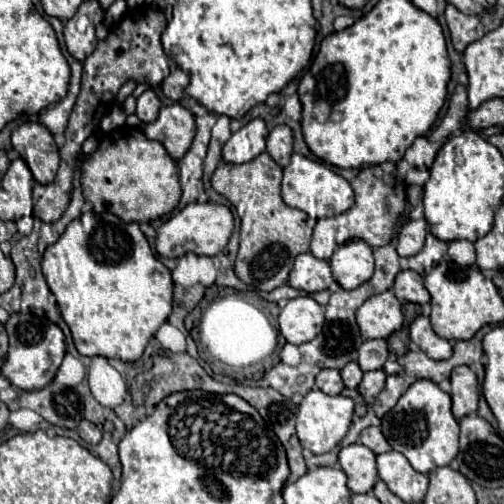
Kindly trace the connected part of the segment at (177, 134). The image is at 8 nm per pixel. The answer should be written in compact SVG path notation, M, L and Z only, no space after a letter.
M180 104L162 106L158 118L146 124L144 134L150 140L158 140L174 160L180 160L188 152L196 134L194 116Z

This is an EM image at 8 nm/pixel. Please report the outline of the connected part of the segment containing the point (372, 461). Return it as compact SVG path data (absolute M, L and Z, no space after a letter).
M354 442L340 450L338 462L348 476L350 492L364 494L372 490L372 486L378 480L378 474L376 474L376 456L370 448L366 448L360 442Z

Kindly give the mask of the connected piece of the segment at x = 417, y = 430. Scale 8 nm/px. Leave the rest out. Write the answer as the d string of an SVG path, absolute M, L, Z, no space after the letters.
M416 380L382 418L382 434L392 450L404 454L416 472L428 474L434 468L448 466L458 454L458 422L452 416L452 398L432 380Z

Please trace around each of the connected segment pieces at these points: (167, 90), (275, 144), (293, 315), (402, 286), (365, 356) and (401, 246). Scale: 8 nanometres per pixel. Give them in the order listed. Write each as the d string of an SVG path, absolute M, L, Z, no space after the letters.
M176 68L171 71L170 76L162 82L162 92L166 98L178 102L184 94L184 88L188 84L188 76L181 69Z
M284 124L276 126L266 138L266 152L280 168L286 168L292 156L292 130Z
M298 296L294 300L288 300L288 304L282 308L280 316L280 334L290 344L304 344L318 336L318 332L324 326L324 310L322 306L310 298L310 296Z
M414 270L400 272L396 276L392 290L400 302L414 302L414 304L428 304L430 302L430 294L424 288L424 278Z
M366 340L362 348L358 348L358 364L364 372L380 370L388 358L386 340Z
M410 220L402 226L396 252L400 256L414 256L422 250L426 238L426 220Z

